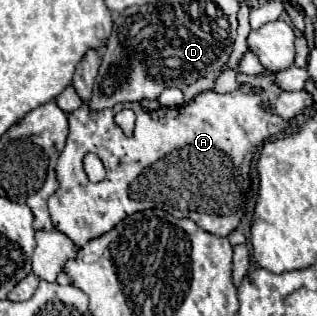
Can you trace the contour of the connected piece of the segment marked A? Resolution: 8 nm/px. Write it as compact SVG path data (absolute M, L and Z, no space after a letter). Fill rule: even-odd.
M237 74L237 82L249 84L259 92L235 90L229 94L217 94L209 90L199 94L189 104L183 104L177 108L159 108L153 112L141 110L141 104L137 102L119 104L115 108L107 108L101 112L91 112L89 106L83 104L81 108L71 112L67 144L55 168L59 188L49 198L49 214L51 214L53 226L59 232L67 234L79 248L79 246L85 246L89 240L99 238L109 230L113 230L125 216L131 216L147 208L161 208L171 212L177 218L191 218L205 232L211 232L217 236L227 236L229 232L233 232L245 212L245 192L251 186L249 166L253 162L255 150L267 138L277 136L289 126L287 120L273 116L261 108L261 102L271 100L281 92L279 86L273 82L273 76ZM123 108L135 110L135 116L137 116L135 134L131 138L127 138L113 122L113 116ZM87 152L97 154L107 172L107 176L97 184L93 184L83 170L83 156Z

